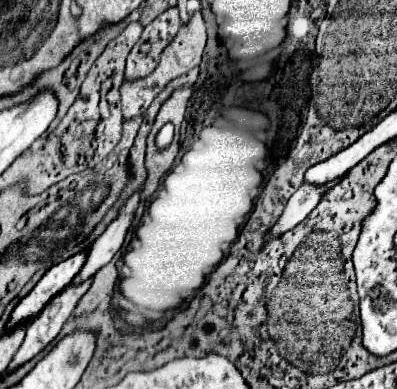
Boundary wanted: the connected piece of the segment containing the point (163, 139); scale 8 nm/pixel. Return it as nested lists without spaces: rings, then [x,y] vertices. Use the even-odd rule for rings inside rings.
[[[166,122],[156,134],[156,148],[158,150],[166,150],[172,144],[172,138],[174,138],[174,124]]]

